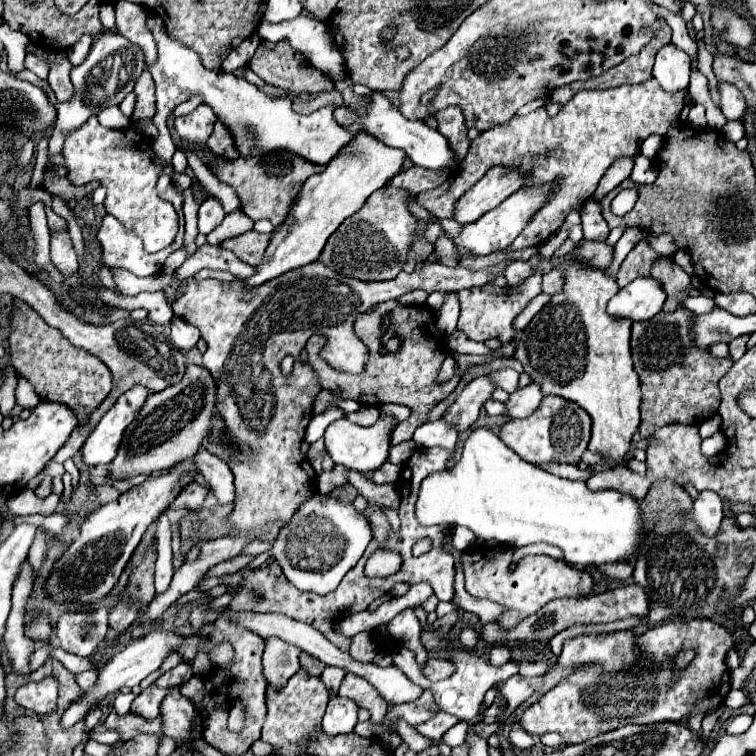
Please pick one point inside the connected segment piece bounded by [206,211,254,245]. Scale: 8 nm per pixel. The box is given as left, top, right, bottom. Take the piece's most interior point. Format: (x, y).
(236, 223)

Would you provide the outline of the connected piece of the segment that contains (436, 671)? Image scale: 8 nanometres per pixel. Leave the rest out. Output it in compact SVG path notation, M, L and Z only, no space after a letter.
M430 657L430 659L426 661L422 673L424 673L424 677L426 677L428 681L436 683L436 681L442 681L442 679L446 679L448 675L452 675L452 673L454 673L454 665L452 665L448 659L434 659L434 657Z

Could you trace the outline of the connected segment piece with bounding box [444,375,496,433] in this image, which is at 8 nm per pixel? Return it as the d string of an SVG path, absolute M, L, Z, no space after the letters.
M482 375L476 377L474 381L470 381L466 385L466 389L462 391L462 397L458 397L448 411L444 413L444 419L454 425L460 433L466 431L478 417L478 409L484 407L484 403L488 399L492 399L494 393L494 381L490 379L490 375Z

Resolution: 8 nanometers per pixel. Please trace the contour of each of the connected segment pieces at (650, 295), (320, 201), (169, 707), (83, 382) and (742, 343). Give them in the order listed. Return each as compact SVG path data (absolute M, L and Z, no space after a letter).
M636 277L620 289L608 303L608 313L616 319L648 321L662 311L666 293L652 277Z
M358 131L354 139L326 165L322 173L312 175L304 183L298 201L290 211L290 219L286 219L284 227L272 235L268 251L258 265L256 275L248 277L246 283L256 287L286 271L314 263L322 247L326 245L326 239L338 229L338 225L356 211L360 211L366 199L380 187L384 187L402 169L404 159L406 153L402 149L386 147L380 139L366 135L366 131Z
M170 689L170 695L166 695L160 707L162 731L174 737L178 743L192 743L194 739L188 737L192 731L194 717L196 717L196 707L192 707L192 701L182 697L178 689Z
M18 299L8 341L16 373L30 381L42 401L56 401L72 407L78 413L80 423L88 421L90 413L112 389L112 373L98 357L80 347L74 347L58 329L50 327L32 307Z
M742 335L742 337L738 337L738 339L728 343L728 347L730 347L730 359L732 361L738 361L746 353L746 341L748 341L748 335Z

